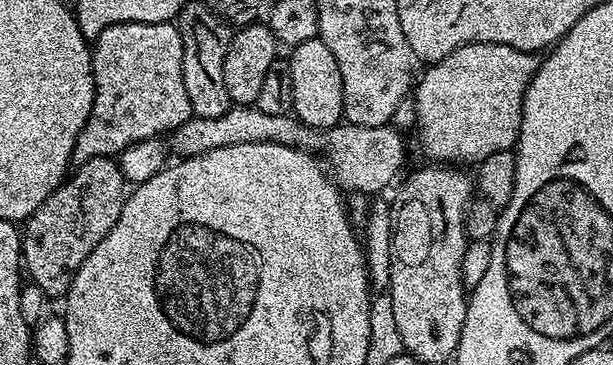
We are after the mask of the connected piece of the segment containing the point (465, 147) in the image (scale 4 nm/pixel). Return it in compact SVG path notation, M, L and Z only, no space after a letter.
M463 44L445 59L434 61L413 88L415 124L428 161L444 166L475 166L489 154L512 151L519 140L523 99L540 63L538 55L500 44Z

